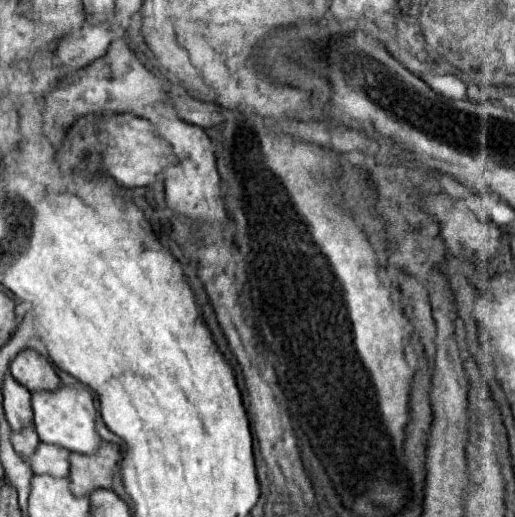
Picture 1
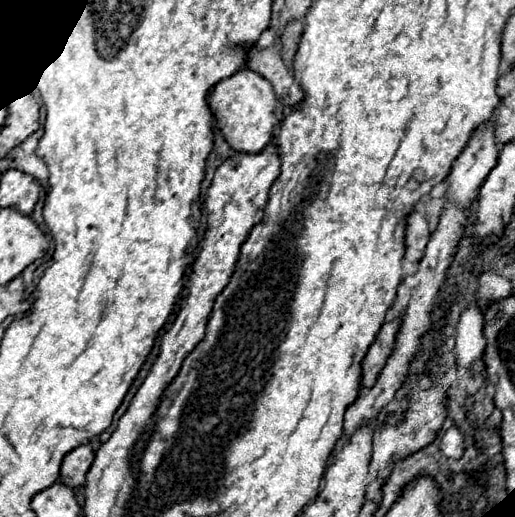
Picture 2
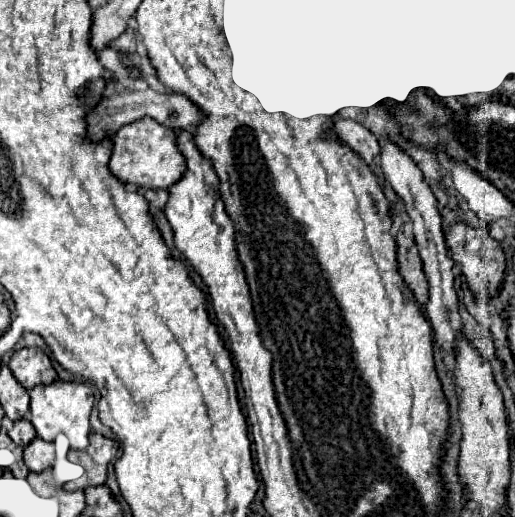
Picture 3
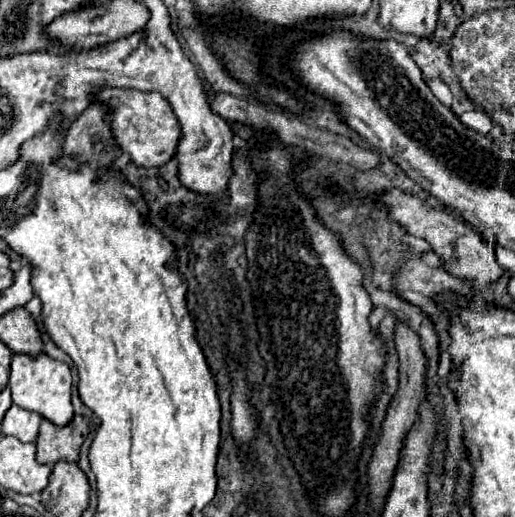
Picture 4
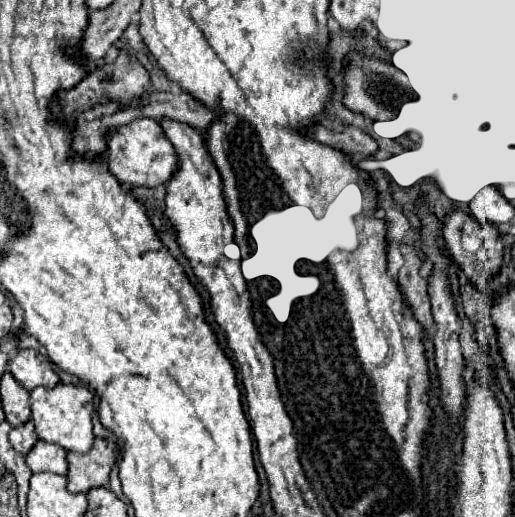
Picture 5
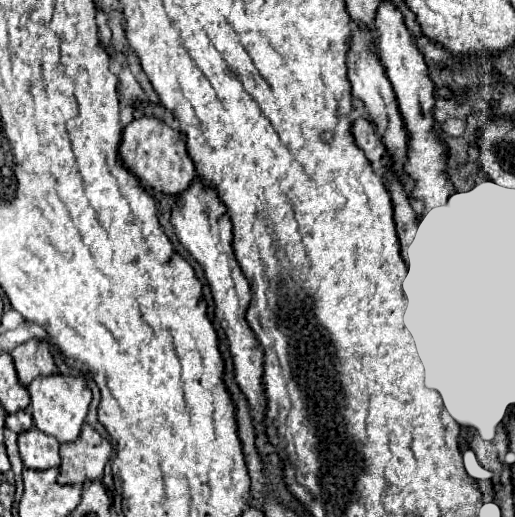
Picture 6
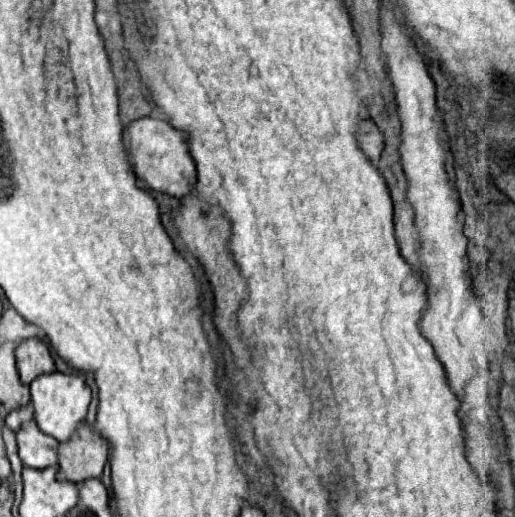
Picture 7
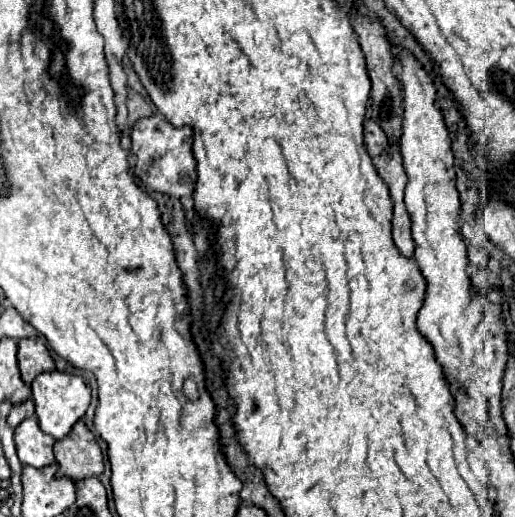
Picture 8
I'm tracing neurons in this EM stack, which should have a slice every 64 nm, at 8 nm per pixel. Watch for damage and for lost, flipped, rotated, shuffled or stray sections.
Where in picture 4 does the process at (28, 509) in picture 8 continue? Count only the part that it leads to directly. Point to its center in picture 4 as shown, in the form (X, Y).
(14, 465)

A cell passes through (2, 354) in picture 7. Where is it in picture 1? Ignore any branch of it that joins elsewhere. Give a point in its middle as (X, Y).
(17, 400)

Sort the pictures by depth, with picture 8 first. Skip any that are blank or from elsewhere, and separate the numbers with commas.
8, 7, 6, 2, 3, 5, 1, 4

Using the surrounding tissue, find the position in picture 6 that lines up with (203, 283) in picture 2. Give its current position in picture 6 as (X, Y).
(232, 313)

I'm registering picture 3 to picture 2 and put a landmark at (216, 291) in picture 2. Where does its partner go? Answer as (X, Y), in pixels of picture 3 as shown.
(247, 310)

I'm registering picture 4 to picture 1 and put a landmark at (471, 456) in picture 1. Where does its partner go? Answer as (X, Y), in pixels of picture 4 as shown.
(433, 490)

